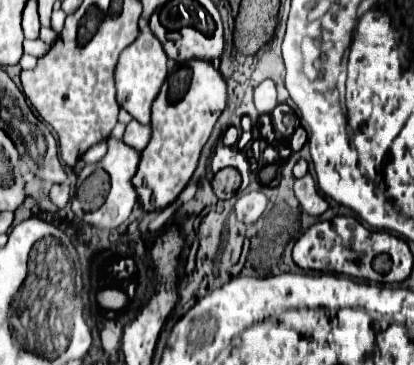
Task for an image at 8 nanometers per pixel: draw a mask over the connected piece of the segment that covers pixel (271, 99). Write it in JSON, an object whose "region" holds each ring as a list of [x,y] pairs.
{"region":[[[264,80],[254,90],[254,104],[260,114],[270,114],[276,108],[276,84],[272,80]]]}

